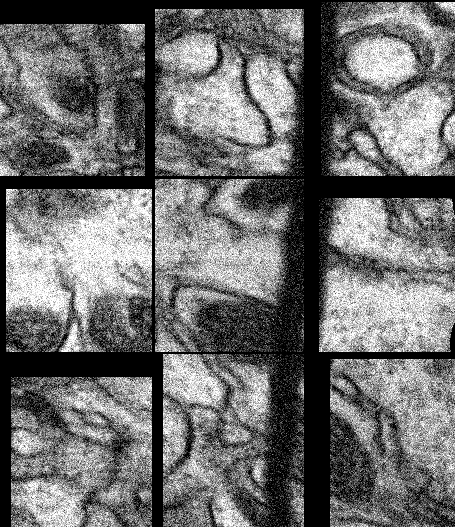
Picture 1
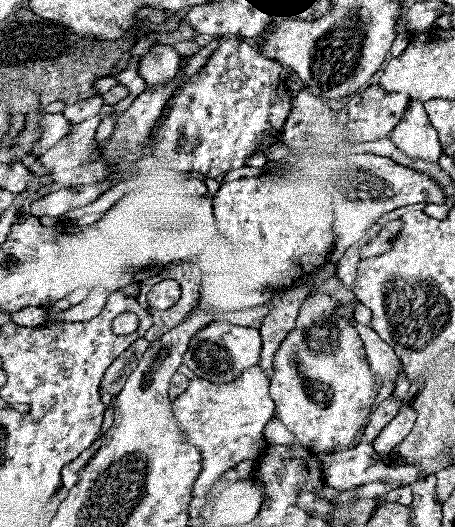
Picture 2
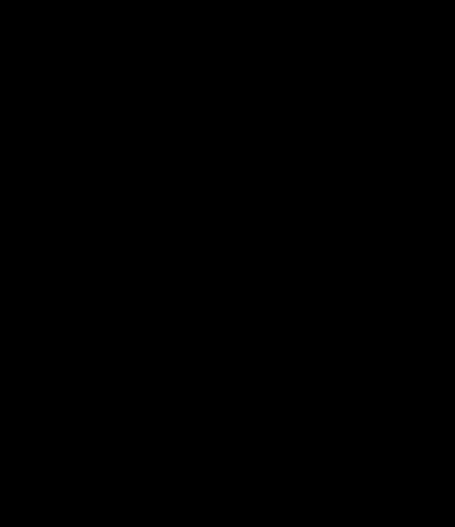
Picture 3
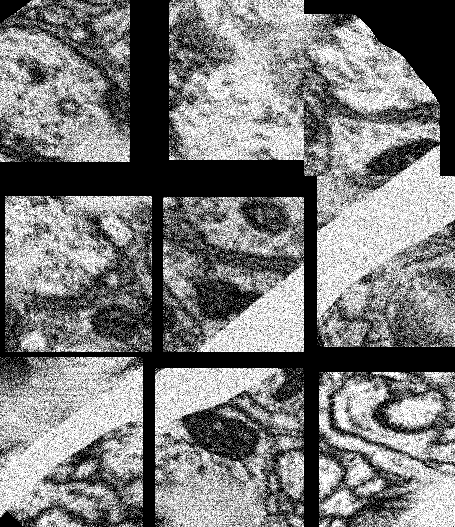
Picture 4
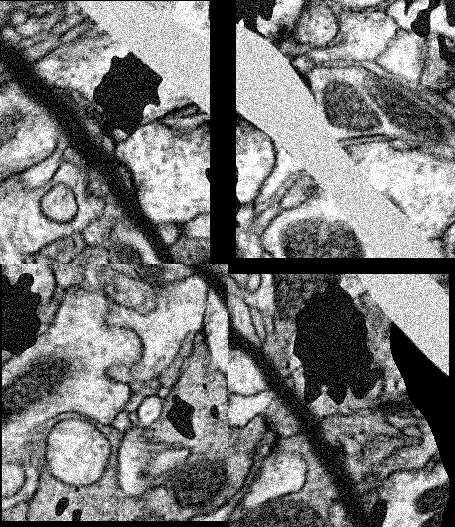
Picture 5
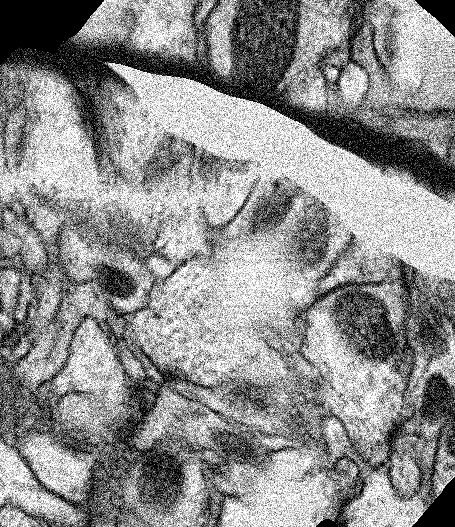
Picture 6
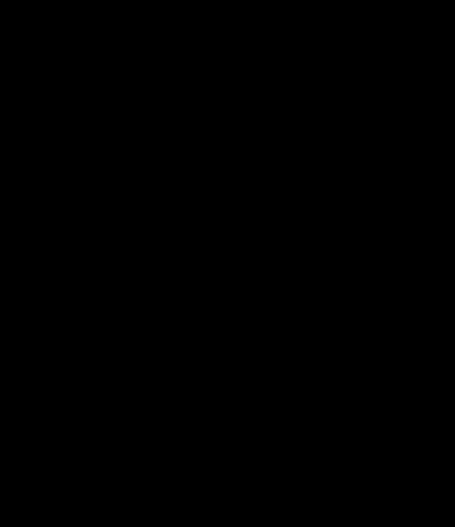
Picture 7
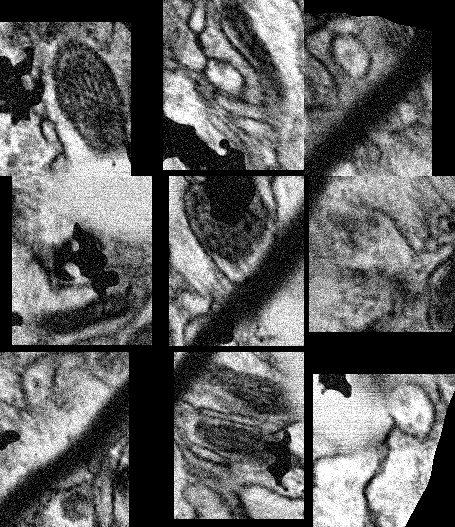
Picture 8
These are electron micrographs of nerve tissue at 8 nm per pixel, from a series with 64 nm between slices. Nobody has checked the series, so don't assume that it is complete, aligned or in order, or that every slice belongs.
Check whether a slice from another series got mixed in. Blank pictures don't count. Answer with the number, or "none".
4

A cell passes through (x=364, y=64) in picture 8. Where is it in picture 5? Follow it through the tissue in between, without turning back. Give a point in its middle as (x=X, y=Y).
(x=283, y=474)

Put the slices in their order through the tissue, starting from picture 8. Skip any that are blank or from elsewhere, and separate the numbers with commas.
8, 1, 6, 2, 5

